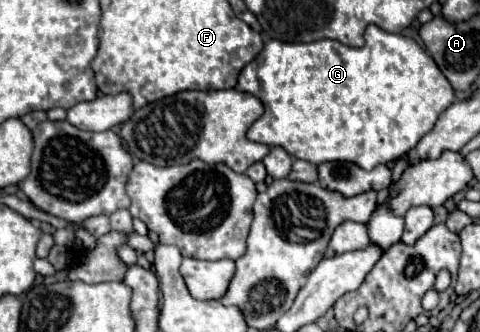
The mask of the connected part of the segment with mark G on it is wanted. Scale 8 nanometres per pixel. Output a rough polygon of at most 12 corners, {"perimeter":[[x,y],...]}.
{"perimeter":[[412,37],[276,39],[248,139],[320,165],[406,157],[456,101]]}

